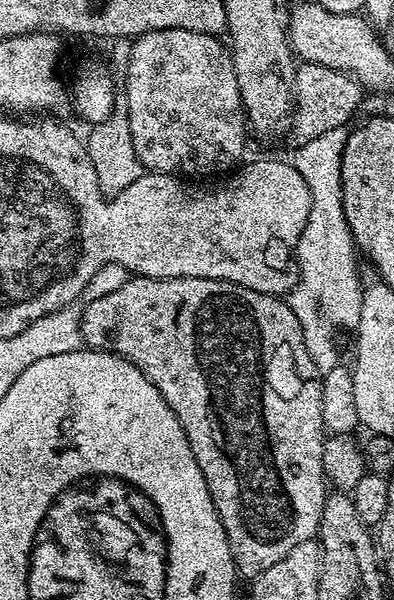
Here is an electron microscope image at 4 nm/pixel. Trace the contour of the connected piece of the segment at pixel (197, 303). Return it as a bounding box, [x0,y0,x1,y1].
[79,277,326,580]

